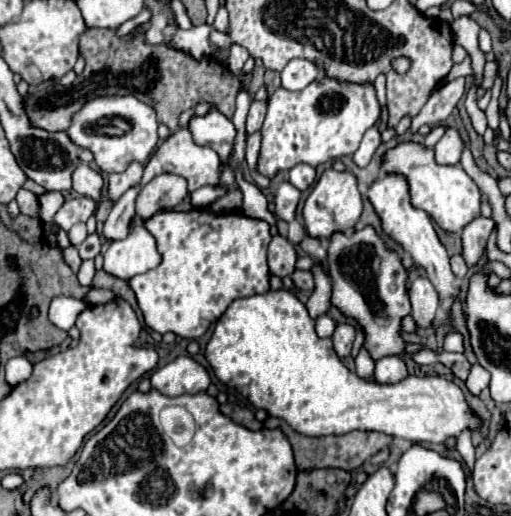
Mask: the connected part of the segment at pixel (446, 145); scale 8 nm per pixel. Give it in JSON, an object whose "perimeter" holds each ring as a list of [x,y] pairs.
{"perimeter":[[[447,129],[441,141],[435,145],[435,159],[441,165],[457,165],[463,153],[463,139],[457,129]]]}

